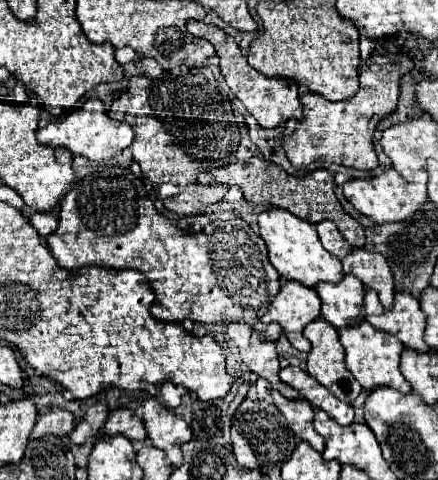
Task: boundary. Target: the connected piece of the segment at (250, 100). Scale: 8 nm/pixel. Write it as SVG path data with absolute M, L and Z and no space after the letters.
M195 20L187 22L187 28L189 28L191 34L201 36L215 46L215 52L219 56L221 74L223 74L227 86L243 102L247 112L257 120L257 124L261 128L277 128L277 126L283 126L291 118L303 120L303 108L301 108L301 102L299 102L299 88L297 88L295 82L279 80L279 78L267 78L261 72L253 70L247 64L245 56L241 54L237 42L227 32L223 32L221 28L213 26L213 24L205 24L205 22L195 22Z

